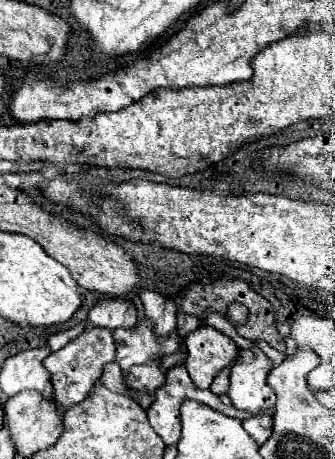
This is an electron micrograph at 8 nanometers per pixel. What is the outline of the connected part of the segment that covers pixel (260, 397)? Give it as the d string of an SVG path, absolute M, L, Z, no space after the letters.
M259 347L239 351L239 361L231 369L231 387L227 393L235 409L261 415L263 409L275 407L275 393L265 381L269 369L271 361Z

